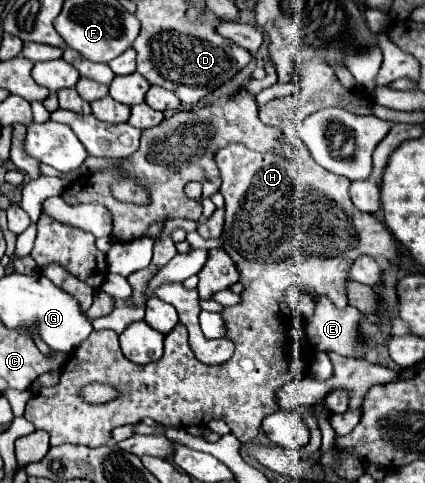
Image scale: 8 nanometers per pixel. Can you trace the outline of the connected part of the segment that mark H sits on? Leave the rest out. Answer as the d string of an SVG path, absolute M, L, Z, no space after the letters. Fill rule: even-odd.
M279 97L269 101L259 109L259 119L265 125L277 127L283 133L283 139L291 143L297 151L295 159L287 159L285 155L271 155L271 153L257 153L243 145L231 145L225 149L219 149L215 155L215 163L221 171L223 185L221 195L225 197L225 227L223 227L223 247L235 261L241 277L243 277L243 293L241 303L233 305L233 311L237 313L249 313L241 317L233 317L233 343L235 353L233 357L215 367L207 367L205 363L199 363L189 349L187 343L187 327L177 323L173 331L165 337L165 353L159 361L151 365L135 365L131 363L117 341L117 333L107 331L93 331L85 343L81 343L69 357L65 369L61 371L61 381L51 389L41 389L35 393L27 403L27 421L35 425L35 429L43 429L51 435L51 445L87 445L87 447L103 447L111 443L111 431L119 425L127 423L139 423L143 417L151 417L157 423L171 425L171 427L207 427L213 419L223 419L231 433L237 435L241 443L251 443L261 427L261 421L277 411L277 391L295 379L295 375L289 371L289 333L283 319L283 309L289 307L287 301L287 289L297 285L297 289L305 289L305 293L311 293L311 297L321 299L327 297L333 301L335 307L345 309L347 295L345 295L345 281L349 279L351 263L359 255L371 255L371 257L385 257L389 263L397 263L397 247L383 223L379 223L373 215L361 213L355 209L355 205L349 199L349 179L339 177L321 165L317 165L305 143L295 135L289 115L289 105L293 97ZM89 383L105 383L111 385L115 391L119 391L119 397L107 403L91 405L85 403L81 397L81 391Z

